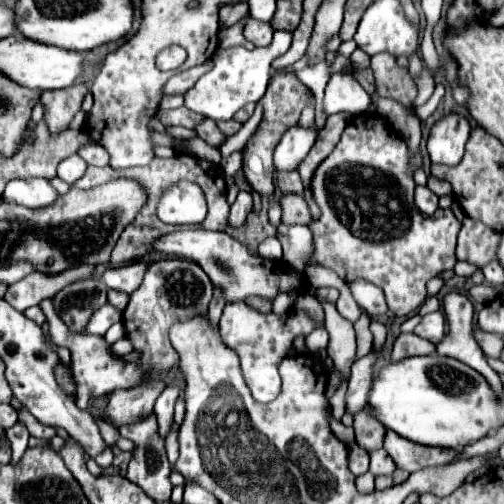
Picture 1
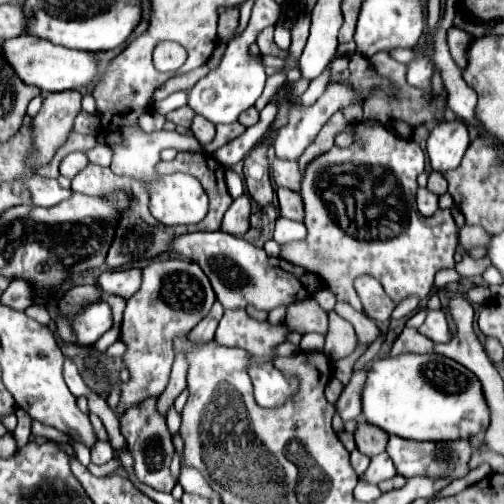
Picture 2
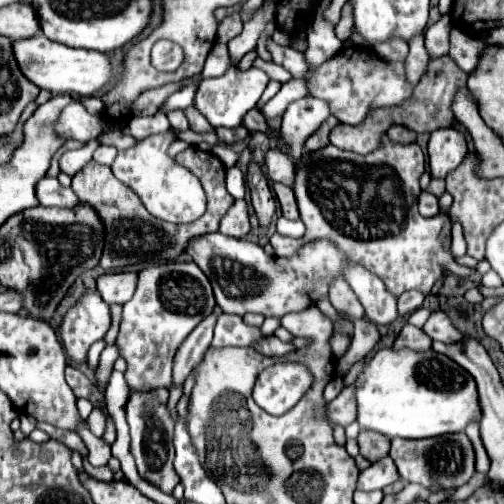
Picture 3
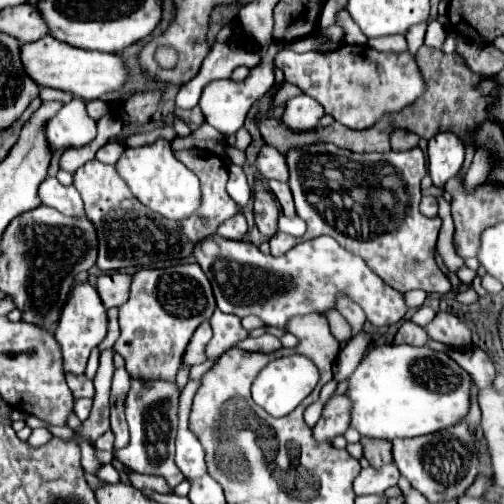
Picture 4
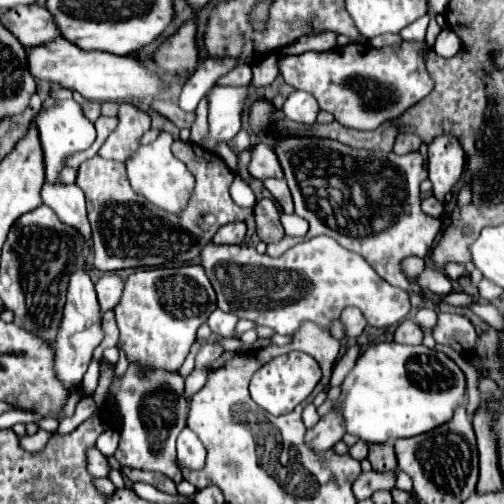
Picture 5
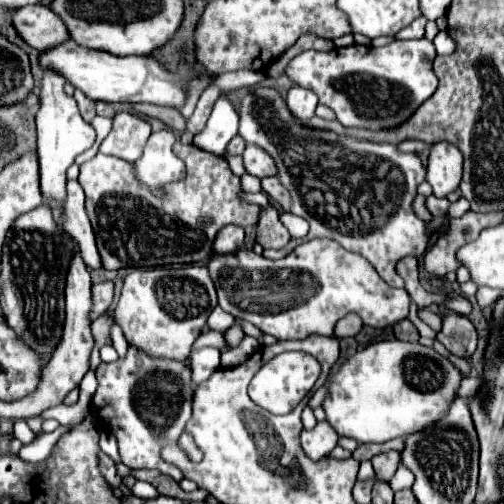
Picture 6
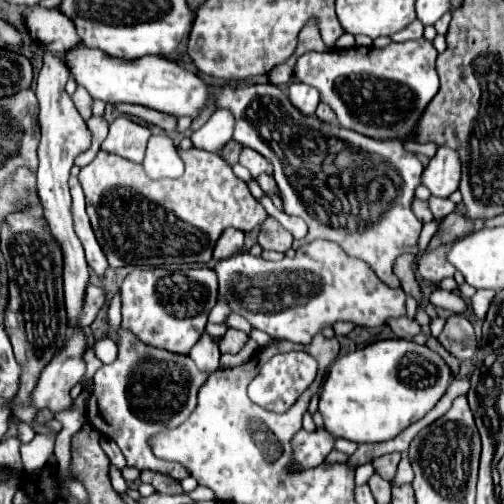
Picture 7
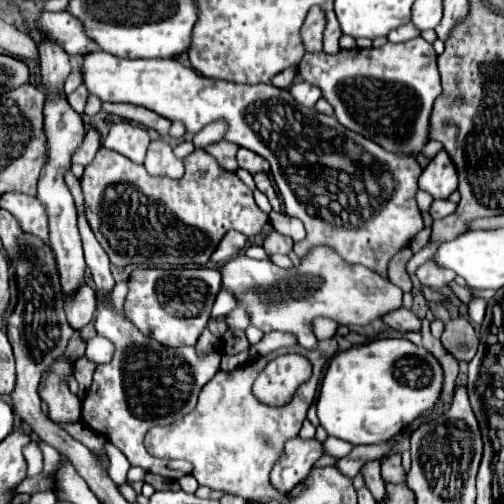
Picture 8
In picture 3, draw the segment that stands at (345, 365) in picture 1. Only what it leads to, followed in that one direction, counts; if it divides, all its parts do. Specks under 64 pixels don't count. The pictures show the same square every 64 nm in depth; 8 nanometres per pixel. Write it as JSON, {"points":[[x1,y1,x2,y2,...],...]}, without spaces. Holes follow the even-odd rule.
{"points":[[334,332,334,336,332,336,332,352,336,352,336,358,340,358,346,352,348,346,350,346,350,338,344,336,344,334]]}

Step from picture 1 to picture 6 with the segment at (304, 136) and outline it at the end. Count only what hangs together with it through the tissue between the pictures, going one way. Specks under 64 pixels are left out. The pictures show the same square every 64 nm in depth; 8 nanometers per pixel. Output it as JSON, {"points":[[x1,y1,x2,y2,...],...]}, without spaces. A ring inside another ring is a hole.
{"points":[[292,86,286,96,288,108,292,108,292,114,300,120,310,120,314,116,314,110,318,106,318,96,302,86]]}

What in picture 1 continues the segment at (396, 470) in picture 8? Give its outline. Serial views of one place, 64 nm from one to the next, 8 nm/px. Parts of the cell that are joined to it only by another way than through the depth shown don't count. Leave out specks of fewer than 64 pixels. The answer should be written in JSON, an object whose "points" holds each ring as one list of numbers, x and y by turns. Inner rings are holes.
{"points":[[364,408,354,416,354,432,356,432,356,442,366,452,374,452,384,444,386,428,378,420,372,420,372,416,368,416,368,408]]}

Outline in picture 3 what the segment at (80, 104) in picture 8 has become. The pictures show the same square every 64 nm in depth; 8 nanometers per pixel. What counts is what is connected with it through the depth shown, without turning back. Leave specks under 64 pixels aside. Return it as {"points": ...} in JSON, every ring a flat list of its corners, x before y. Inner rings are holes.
{"points":[[92,96,92,98,88,98,88,100,82,100,82,104,84,104,84,108,86,108,90,114,94,114,94,116,102,116,102,114,104,114,104,102,102,102,100,98,96,98,96,96]]}

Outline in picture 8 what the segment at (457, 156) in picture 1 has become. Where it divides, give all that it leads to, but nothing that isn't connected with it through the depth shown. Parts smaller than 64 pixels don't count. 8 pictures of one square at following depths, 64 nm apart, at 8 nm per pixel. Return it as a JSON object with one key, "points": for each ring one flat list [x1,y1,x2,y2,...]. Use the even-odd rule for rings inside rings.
{"points":[[440,150,430,164,422,170,422,176,418,180,420,190,432,194,434,198,448,198,456,186,458,186,458,176,452,160,448,160,448,154]]}

